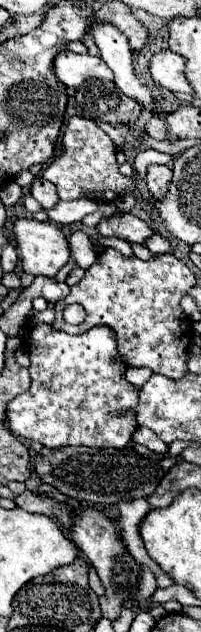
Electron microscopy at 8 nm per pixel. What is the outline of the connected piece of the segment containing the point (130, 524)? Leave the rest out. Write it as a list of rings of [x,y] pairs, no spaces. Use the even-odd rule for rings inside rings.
[[[140,497],[134,501],[120,501],[118,505],[120,509],[120,539],[124,541],[126,551],[136,559],[136,563],[140,563],[142,567],[148,567],[158,581],[158,587],[170,587],[172,579],[166,577],[166,573],[162,573],[162,569],[148,557],[144,543],[140,541],[140,533],[138,533],[138,525],[142,521],[142,517],[146,517],[146,513],[150,511],[150,503],[148,497]]]

